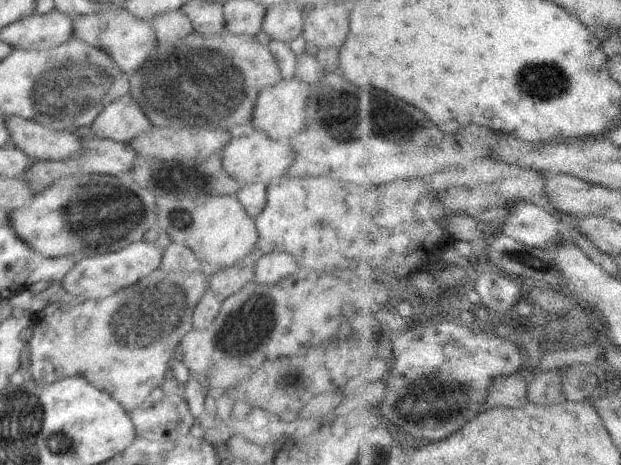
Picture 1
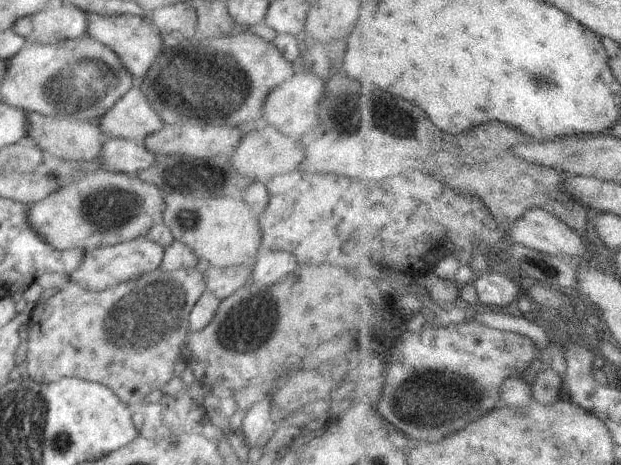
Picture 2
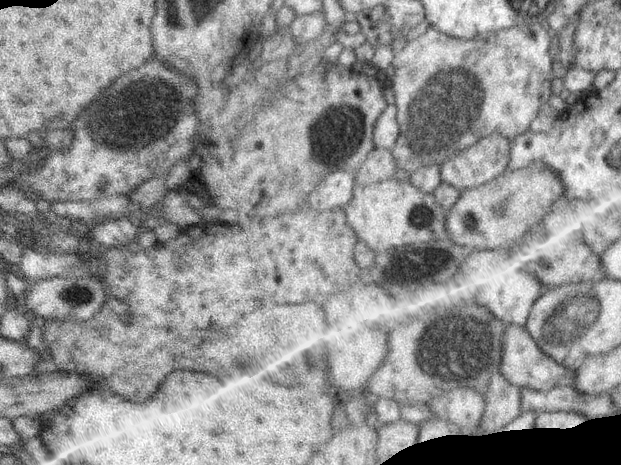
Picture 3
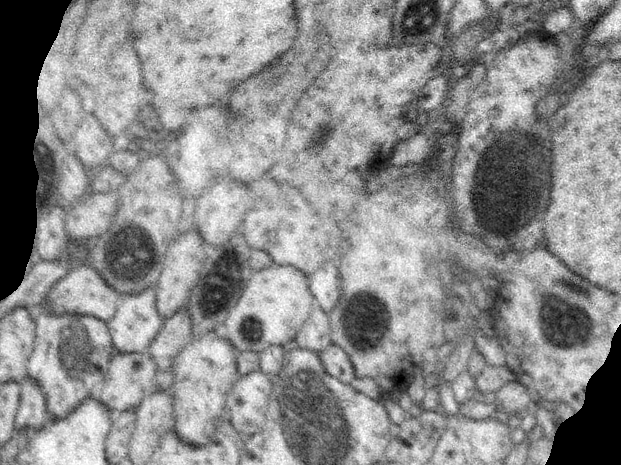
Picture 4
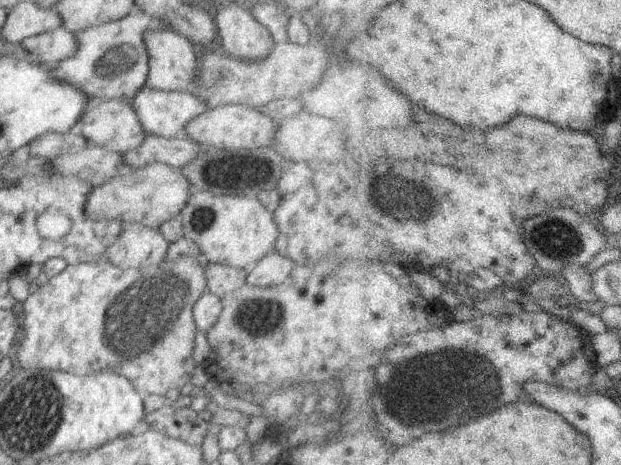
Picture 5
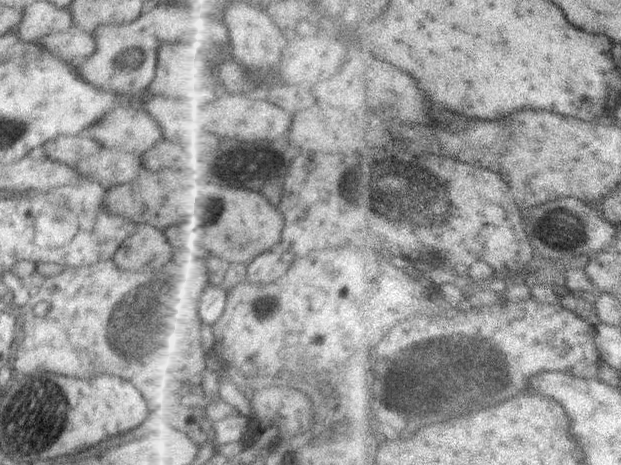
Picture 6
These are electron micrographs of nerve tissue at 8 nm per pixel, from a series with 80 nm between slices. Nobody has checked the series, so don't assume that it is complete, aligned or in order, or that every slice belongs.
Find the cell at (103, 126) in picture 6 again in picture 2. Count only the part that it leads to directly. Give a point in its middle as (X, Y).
(71, 139)

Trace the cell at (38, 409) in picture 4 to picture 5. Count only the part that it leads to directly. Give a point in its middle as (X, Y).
(59, 44)

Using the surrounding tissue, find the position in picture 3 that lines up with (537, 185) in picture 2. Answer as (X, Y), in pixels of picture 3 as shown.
(99, 343)

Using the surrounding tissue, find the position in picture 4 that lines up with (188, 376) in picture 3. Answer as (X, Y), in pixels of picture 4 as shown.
(282, 52)

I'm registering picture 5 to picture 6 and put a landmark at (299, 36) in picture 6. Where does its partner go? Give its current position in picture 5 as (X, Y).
(299, 42)

